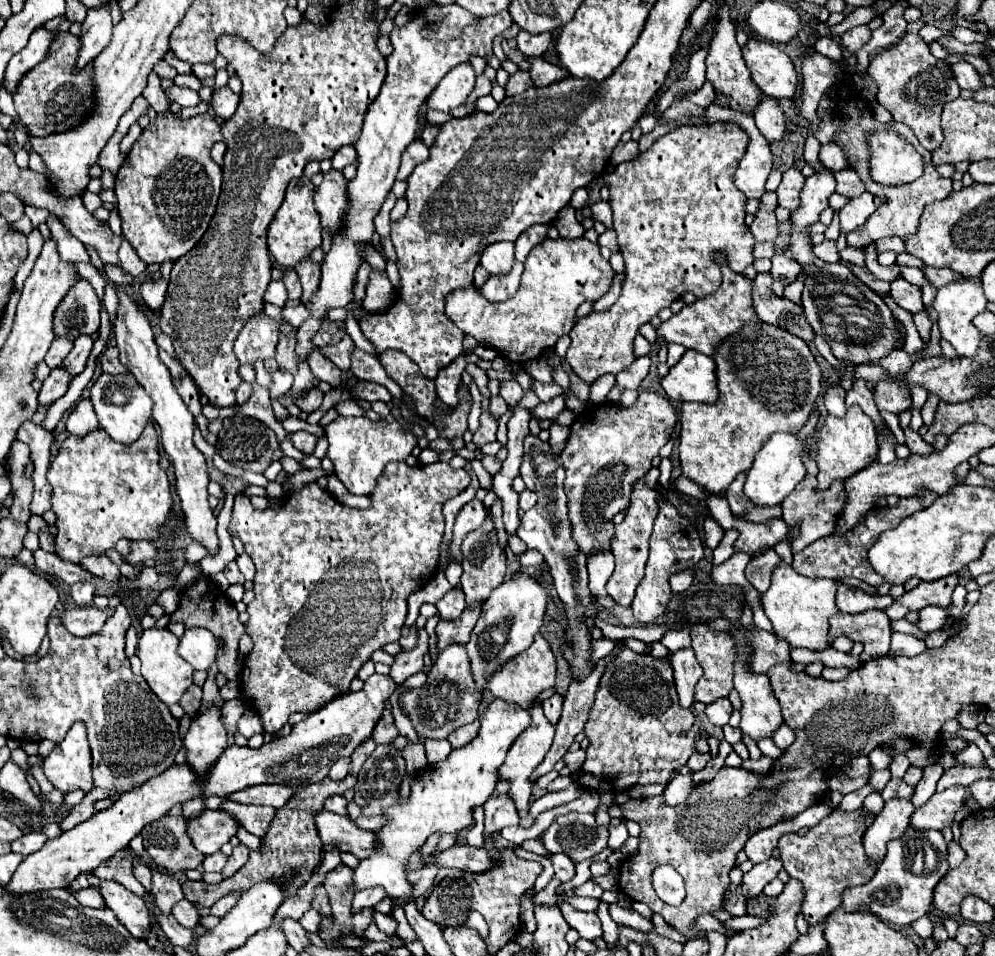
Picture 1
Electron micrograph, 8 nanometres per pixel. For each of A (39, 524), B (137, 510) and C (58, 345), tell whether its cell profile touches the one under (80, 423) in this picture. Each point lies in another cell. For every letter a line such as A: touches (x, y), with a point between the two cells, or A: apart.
A: apart
B: touches (83, 435)
C: apart

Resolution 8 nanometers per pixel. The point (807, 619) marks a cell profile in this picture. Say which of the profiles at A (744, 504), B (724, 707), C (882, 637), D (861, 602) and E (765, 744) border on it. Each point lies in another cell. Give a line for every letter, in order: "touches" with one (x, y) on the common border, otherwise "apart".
A: apart
B: apart
C: touches (829, 625)
D: touches (835, 599)
E: apart

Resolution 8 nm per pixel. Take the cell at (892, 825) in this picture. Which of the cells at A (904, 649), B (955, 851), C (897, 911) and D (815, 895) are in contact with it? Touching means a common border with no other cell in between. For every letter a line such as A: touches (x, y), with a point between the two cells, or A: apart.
A: apart
B: apart
C: touches (890, 842)
D: touches (863, 845)

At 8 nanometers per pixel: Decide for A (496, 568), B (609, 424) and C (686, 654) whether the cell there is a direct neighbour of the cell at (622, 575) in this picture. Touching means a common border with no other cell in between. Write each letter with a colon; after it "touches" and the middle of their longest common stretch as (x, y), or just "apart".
A: apart
B: touches (632, 492)
C: apart

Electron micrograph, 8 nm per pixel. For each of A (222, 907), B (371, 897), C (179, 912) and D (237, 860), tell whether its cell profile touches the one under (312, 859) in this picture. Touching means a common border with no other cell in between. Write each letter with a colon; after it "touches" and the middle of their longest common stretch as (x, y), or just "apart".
A: touches (225, 895)
B: apart
C: touches (189, 900)
D: touches (241, 867)

